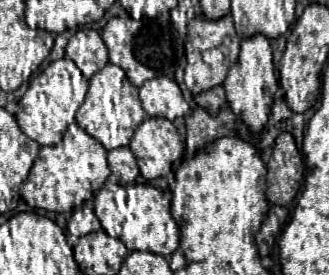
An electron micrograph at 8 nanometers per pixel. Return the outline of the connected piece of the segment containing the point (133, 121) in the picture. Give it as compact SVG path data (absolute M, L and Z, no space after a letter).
M107 63L99 73L95 73L89 81L89 91L83 105L77 111L77 125L85 129L91 137L95 137L107 151L129 145L135 129L145 119L145 111L141 107L139 91L125 77L125 71L117 65Z

